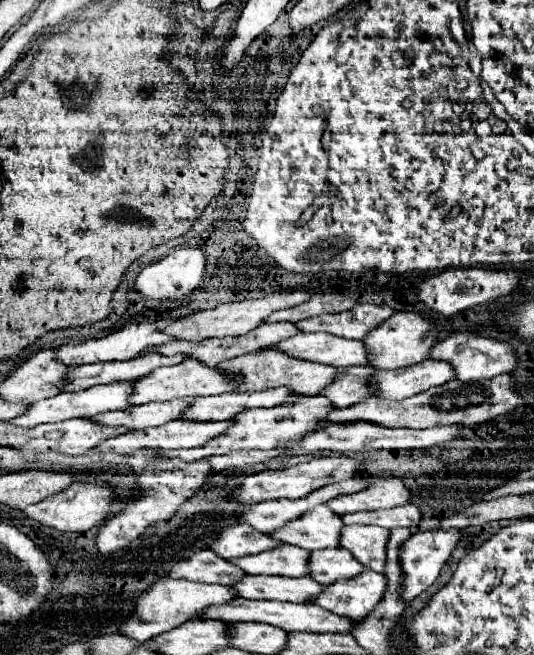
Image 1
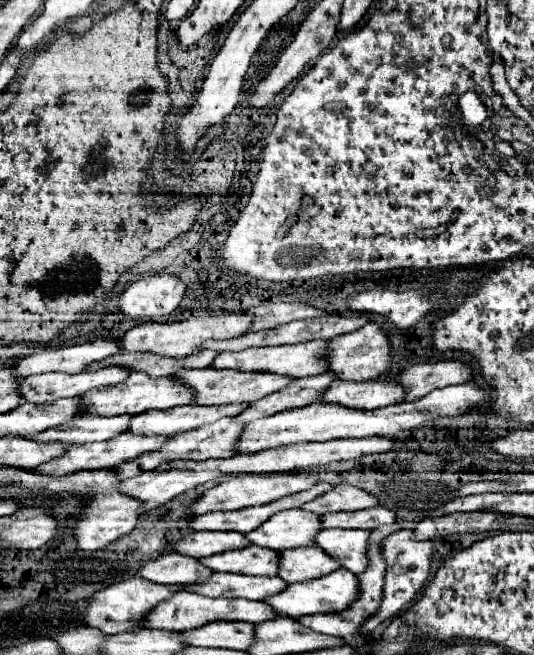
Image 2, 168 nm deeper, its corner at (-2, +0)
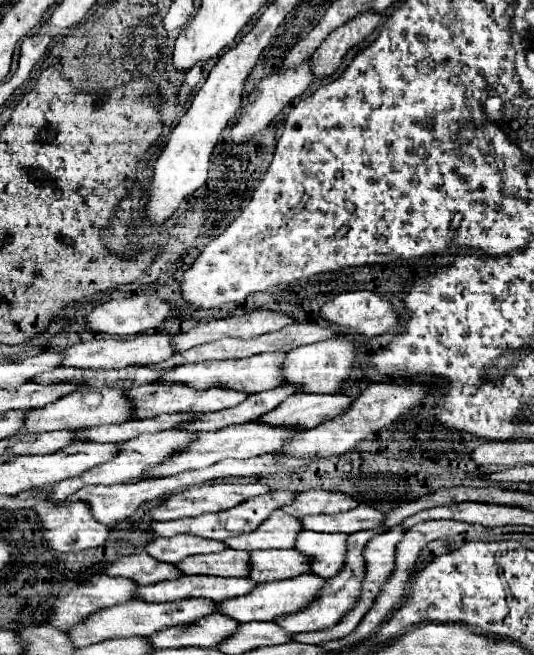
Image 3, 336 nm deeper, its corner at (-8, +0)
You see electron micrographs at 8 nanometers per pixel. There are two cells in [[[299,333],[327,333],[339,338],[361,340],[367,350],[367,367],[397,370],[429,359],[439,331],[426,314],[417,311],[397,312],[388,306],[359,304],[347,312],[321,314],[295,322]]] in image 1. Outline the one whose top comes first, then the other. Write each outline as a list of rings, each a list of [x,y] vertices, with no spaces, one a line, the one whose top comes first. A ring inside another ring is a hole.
[[[359,304],[347,312],[321,314],[295,322],[299,333],[327,333],[339,338],[362,340],[369,330],[390,318],[395,310],[377,304]]]
[[[417,311],[397,312],[381,322],[375,329],[369,330],[364,339],[364,349],[367,350],[367,367],[380,370],[397,370],[412,366],[429,359],[429,354],[437,341],[439,331],[426,314]]]

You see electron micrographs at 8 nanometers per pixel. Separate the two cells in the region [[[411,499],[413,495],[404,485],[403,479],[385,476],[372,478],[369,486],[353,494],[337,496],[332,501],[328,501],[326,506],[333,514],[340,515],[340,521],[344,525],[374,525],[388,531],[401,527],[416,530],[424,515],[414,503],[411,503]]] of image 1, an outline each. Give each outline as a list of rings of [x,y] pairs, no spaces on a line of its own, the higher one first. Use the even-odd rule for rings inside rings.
[[[398,477],[372,478],[369,486],[353,494],[337,496],[328,501],[326,506],[333,514],[349,514],[361,510],[377,510],[380,508],[393,508],[411,503],[413,495],[403,479]]]
[[[406,503],[393,508],[361,510],[340,515],[340,521],[344,525],[380,526],[388,531],[401,527],[416,530],[423,516],[420,509],[414,503]]]

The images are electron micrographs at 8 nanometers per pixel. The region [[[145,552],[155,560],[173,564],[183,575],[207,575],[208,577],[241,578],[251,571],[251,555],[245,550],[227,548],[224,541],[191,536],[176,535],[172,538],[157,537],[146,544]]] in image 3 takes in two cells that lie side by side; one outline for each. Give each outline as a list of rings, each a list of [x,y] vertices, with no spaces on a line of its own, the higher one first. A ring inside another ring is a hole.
[[[183,534],[172,538],[154,538],[145,548],[145,552],[155,560],[173,564],[188,556],[220,552],[227,548],[227,544],[224,544],[224,541]]]
[[[225,548],[216,553],[188,556],[173,565],[183,575],[241,578],[251,571],[251,555],[245,550]]]

